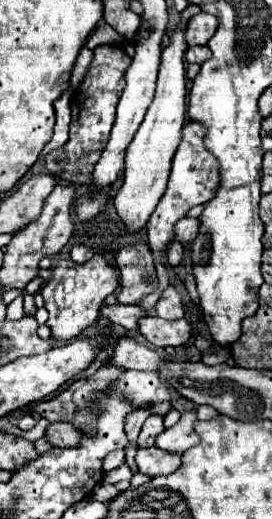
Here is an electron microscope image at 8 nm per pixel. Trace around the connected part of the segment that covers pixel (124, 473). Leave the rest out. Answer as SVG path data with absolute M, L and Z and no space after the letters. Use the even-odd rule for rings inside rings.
M124 461L124 464L122 464L120 467L110 472L106 472L103 480L111 484L116 484L123 480L130 480L132 477L133 473L129 468L127 462Z

